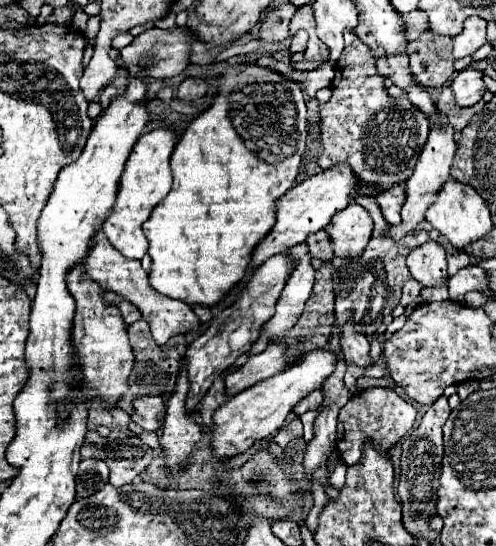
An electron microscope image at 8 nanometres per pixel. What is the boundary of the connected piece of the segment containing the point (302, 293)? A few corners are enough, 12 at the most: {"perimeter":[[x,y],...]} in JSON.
{"perimeter":[[307,246],[289,254],[299,264],[281,292],[273,318],[259,330],[269,340],[297,324],[315,282]]}

